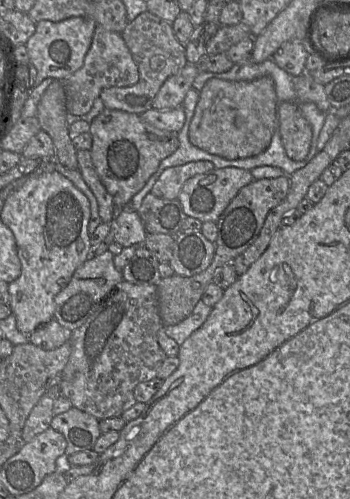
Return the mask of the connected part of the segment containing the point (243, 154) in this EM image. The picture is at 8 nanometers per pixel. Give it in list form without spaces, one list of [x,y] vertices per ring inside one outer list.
[[[271,77],[252,81],[228,81],[212,78],[199,92],[199,99],[189,124],[192,145],[228,160],[249,158],[265,151],[278,128],[278,99]]]

